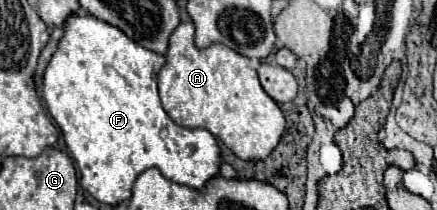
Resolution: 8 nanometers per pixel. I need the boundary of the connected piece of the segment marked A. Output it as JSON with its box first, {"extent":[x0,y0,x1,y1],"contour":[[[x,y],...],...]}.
{"extent":[159,21,285,161],"contour":[[[191,21],[181,23],[169,39],[169,49],[165,53],[165,65],[159,73],[159,95],[161,95],[163,109],[177,125],[187,127],[187,129],[207,129],[243,161],[265,159],[277,147],[285,131],[285,117],[279,105],[259,85],[257,71],[249,65],[249,59],[221,43],[213,43],[207,49],[197,49],[193,45],[193,23]]]}

